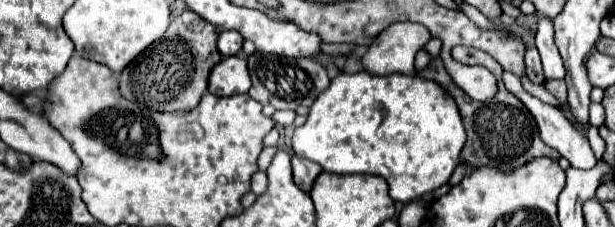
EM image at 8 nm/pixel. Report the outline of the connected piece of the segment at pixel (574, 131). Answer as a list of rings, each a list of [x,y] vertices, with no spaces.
[[[504,72],[504,86],[506,86],[508,92],[512,92],[514,96],[518,96],[518,98],[524,102],[524,106],[532,112],[532,116],[534,116],[536,122],[538,122],[540,138],[544,140],[544,144],[548,144],[550,148],[556,148],[556,150],[560,152],[560,156],[564,156],[564,158],[570,162],[572,168],[594,168],[596,156],[594,156],[594,152],[592,152],[592,148],[590,148],[590,144],[588,144],[588,138],[586,138],[556,106],[544,104],[544,102],[540,102],[538,98],[530,96],[530,94],[522,88],[520,78],[518,78],[514,72]]]

